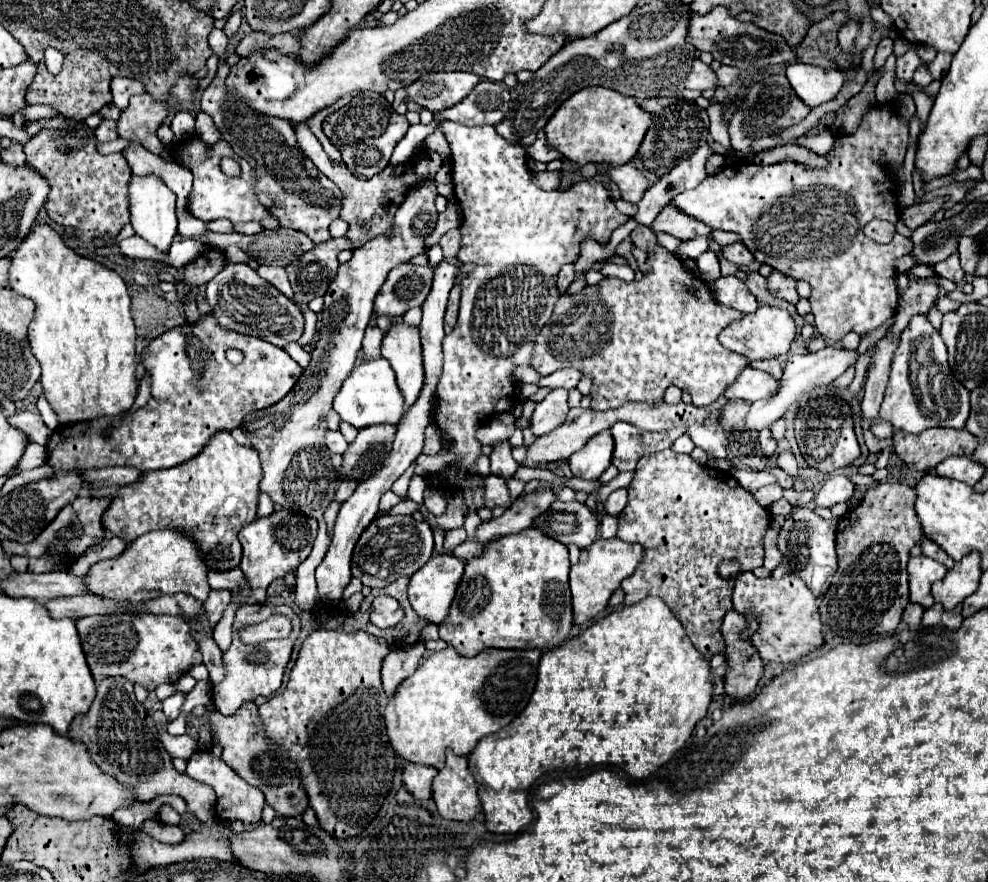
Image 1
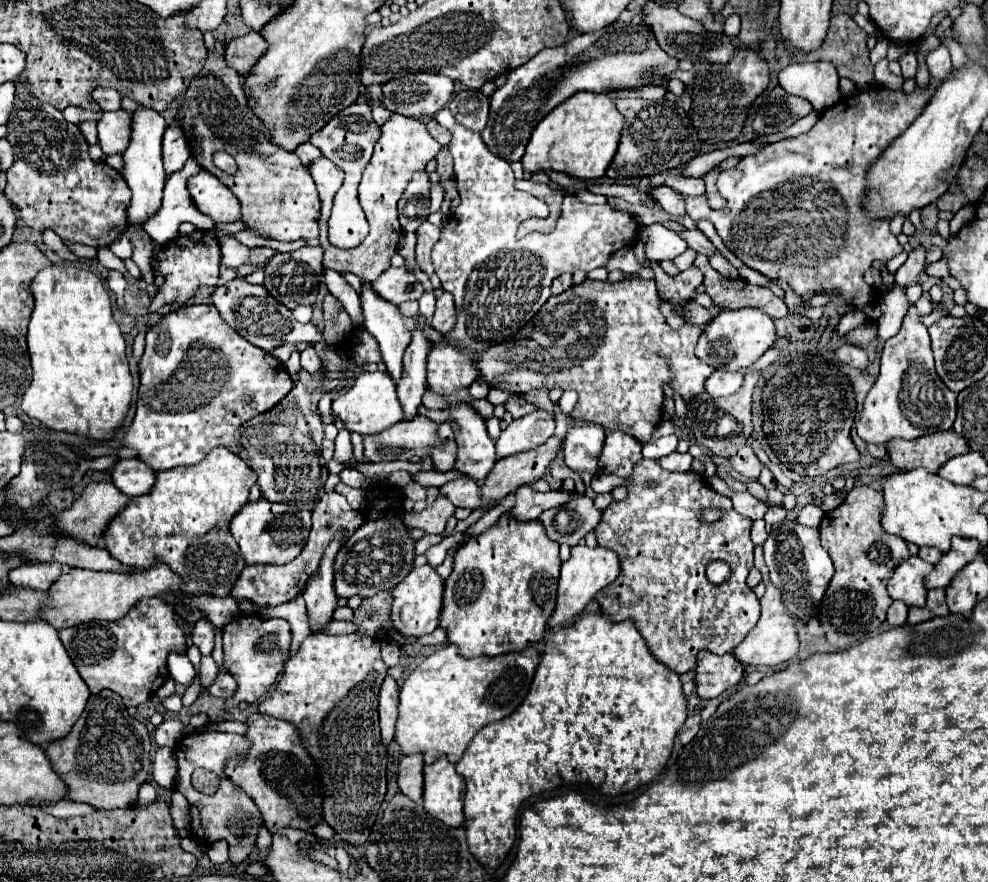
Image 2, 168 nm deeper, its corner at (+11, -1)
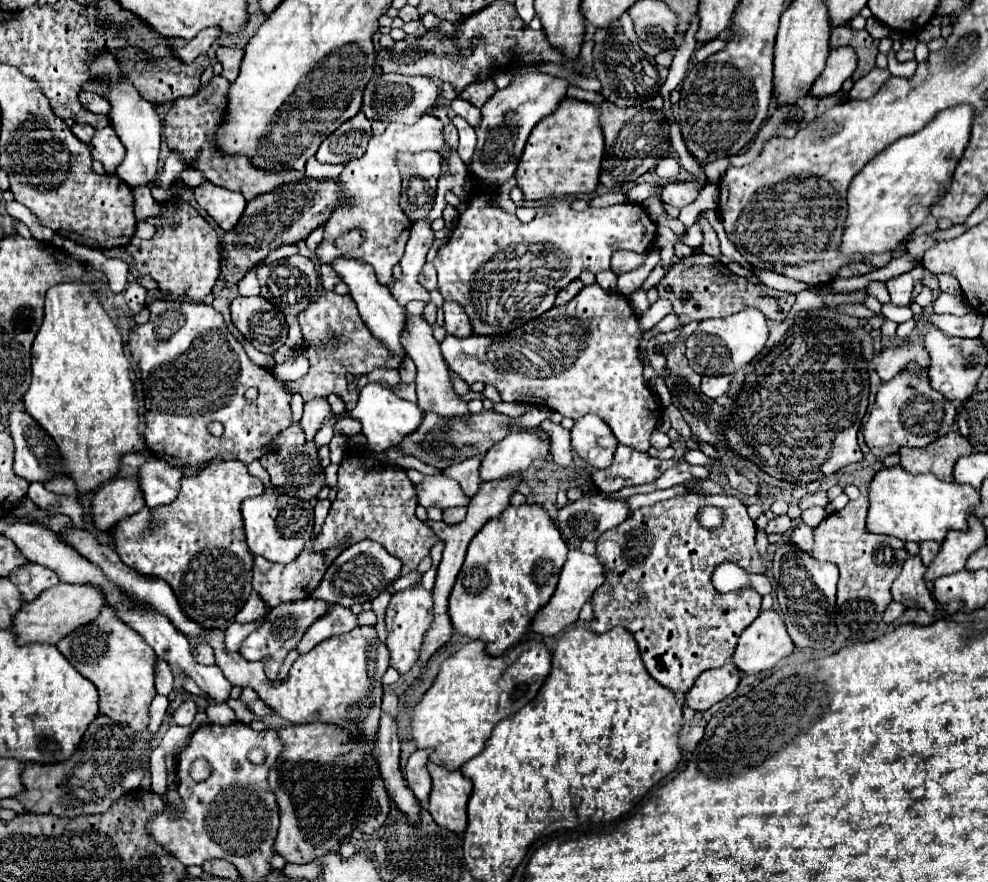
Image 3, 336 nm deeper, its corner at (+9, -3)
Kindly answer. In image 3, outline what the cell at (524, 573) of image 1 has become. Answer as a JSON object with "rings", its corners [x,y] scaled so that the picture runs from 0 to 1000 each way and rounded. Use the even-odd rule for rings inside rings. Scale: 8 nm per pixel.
{"rings":[[[515,573],[505,586],[489,595],[473,620],[467,650],[454,675],[459,713],[489,727],[491,740],[497,745],[513,740],[535,715],[537,702],[556,684],[574,625],[566,600],[548,573]]]}

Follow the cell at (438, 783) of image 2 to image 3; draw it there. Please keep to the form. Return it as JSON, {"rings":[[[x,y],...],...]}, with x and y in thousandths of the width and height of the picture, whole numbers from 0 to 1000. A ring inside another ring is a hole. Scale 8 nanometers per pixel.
{"rings":[[[432,865],[434,879],[438,883],[438,895],[434,901],[434,922],[440,933],[467,944],[473,938],[473,906],[477,901],[477,885],[467,879],[467,874],[452,874],[440,865]]]}

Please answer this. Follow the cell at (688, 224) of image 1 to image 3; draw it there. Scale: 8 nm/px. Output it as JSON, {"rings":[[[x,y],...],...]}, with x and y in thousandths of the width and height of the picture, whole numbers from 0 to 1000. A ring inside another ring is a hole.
{"rings":[[[699,203],[699,205],[687,205],[687,207],[679,207],[671,214],[669,219],[669,226],[675,230],[675,232],[681,232],[681,235],[693,235],[697,230],[701,230],[707,221],[707,205]]]}

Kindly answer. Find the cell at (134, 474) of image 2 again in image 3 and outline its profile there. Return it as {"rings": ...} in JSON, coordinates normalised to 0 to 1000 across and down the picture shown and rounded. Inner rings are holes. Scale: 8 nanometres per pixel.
{"rings":[[[151,518],[139,534],[139,545],[145,557],[145,566],[149,575],[161,575],[173,570],[181,559],[181,543],[185,534],[181,529],[173,529],[165,520]]]}

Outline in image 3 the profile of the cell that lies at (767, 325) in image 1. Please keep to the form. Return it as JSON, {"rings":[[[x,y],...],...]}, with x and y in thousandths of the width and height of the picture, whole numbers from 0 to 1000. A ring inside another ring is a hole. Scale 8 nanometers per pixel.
{"rings":[[[756,348],[734,362],[716,362],[695,384],[697,416],[707,425],[740,425],[756,414],[774,396],[778,375],[776,362],[768,350]]]}

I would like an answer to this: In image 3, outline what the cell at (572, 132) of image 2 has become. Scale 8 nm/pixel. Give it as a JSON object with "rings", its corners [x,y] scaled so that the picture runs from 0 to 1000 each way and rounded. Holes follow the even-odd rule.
{"rings":[[[570,112],[570,119],[539,146],[537,158],[529,171],[525,189],[521,194],[523,210],[529,217],[529,226],[546,228],[566,221],[600,219],[606,210],[608,180],[612,171],[612,153],[606,139],[608,121],[594,115]]]}

